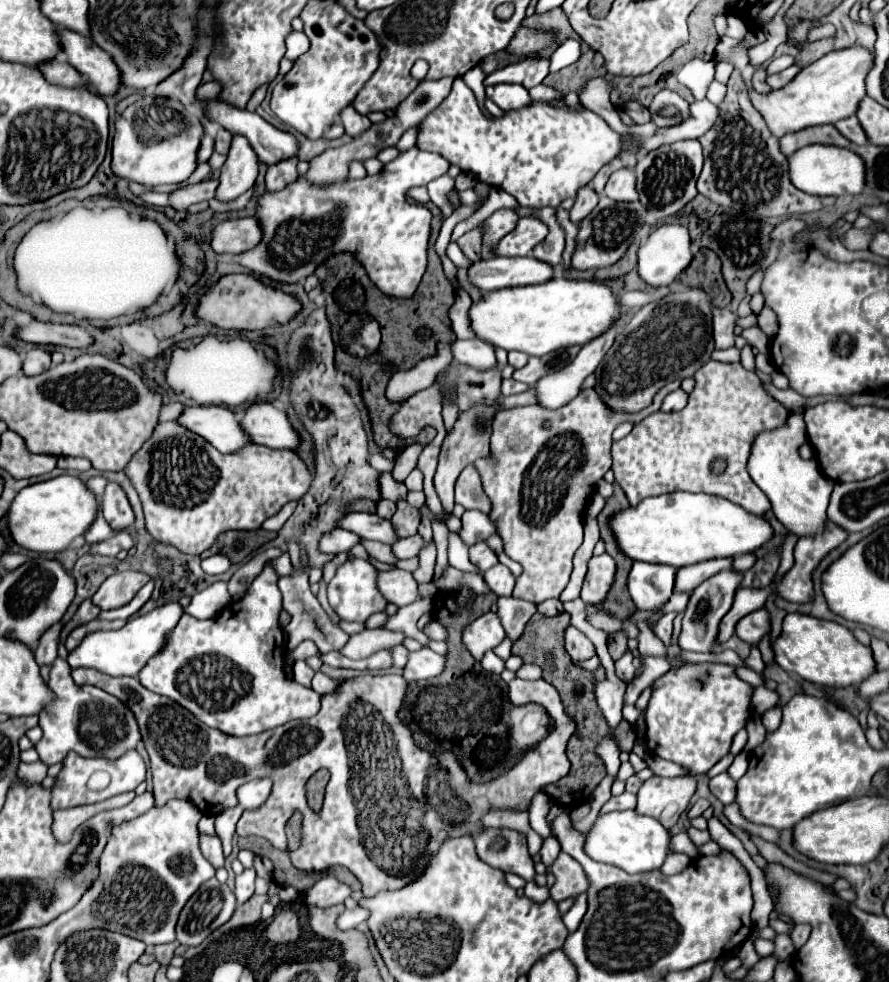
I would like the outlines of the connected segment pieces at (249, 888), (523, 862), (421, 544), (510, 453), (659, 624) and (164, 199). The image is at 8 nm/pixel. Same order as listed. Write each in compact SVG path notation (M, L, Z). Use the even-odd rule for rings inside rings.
M247 868L243 874L237 876L237 880L235 880L235 898L237 898L239 904L247 902L253 896L253 892L255 892L255 878L257 876L255 876L253 868Z
M487 828L475 838L477 844L477 854L481 860L491 864L493 868L499 868L503 872L513 872L527 880L525 884L525 896L529 896L535 902L543 902L547 898L547 888L535 884L535 870L533 870L533 860L527 852L527 840L525 836L513 832L513 830L497 830L497 828ZM497 838L505 840L505 846L501 850L493 848L493 842Z
M415 534L415 536L409 536L409 538L401 538L395 546L393 546L393 552L397 552L397 558L403 560L403 558L413 558L413 556L419 556L419 552L423 548L427 548L427 544L431 544L431 540L423 540L421 534Z
M679 382L663 386L647 408L633 414L609 408L595 388L581 390L577 398L557 410L519 406L497 412L491 434L491 454L487 458L475 460L473 466L479 470L483 488L493 500L493 512L489 516L493 516L493 520L497 520L497 528L501 528L499 536L503 538L505 554L523 566L523 574L517 578L513 596L533 604L541 604L547 598L559 598L569 582L573 554L583 542L583 518L587 502L595 494L595 484L611 468L611 434L615 426L627 421L637 424L645 416L657 412L663 398L677 388Z
M669 612L669 614L663 614L663 616L659 616L657 620L655 620L655 624L651 626L649 624L649 628L653 628L653 634L657 636L657 638L661 638L667 646L669 646L669 640L671 640L671 632L673 632L673 620L675 620L675 612Z
M151 191L141 195L140 198L152 207L163 208L169 205L169 193Z

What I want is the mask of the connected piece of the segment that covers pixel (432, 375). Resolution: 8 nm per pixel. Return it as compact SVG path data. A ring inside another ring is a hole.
M439 342L435 354L425 356L411 370L401 370L401 372L393 374L393 378L389 380L385 396L391 402L393 400L401 402L401 400L413 396L415 392L419 392L423 388L429 388L437 380L437 372L443 372L451 362L453 362L451 344L449 342Z

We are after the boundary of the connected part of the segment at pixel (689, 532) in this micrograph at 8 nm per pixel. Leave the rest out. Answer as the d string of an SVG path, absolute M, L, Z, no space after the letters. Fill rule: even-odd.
M673 492L645 498L637 508L627 508L611 516L611 530L621 550L631 560L671 564L675 568L715 560L753 554L773 538L771 524L713 494Z

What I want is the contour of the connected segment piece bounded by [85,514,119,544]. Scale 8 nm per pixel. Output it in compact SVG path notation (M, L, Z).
M99 514L97 520L93 522L93 528L89 528L89 532L85 534L85 540L87 540L87 544L97 544L97 542L107 540L107 538L111 538L111 536L115 536L115 534L119 534L119 532L115 532L115 530L105 522L105 518Z

